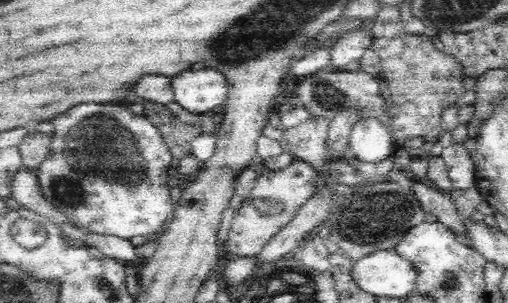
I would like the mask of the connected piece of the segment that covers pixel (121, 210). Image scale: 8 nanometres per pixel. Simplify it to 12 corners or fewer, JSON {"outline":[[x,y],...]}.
{"outline":[[84,103],[35,170],[74,230],[131,240],[176,209],[148,118]]}

